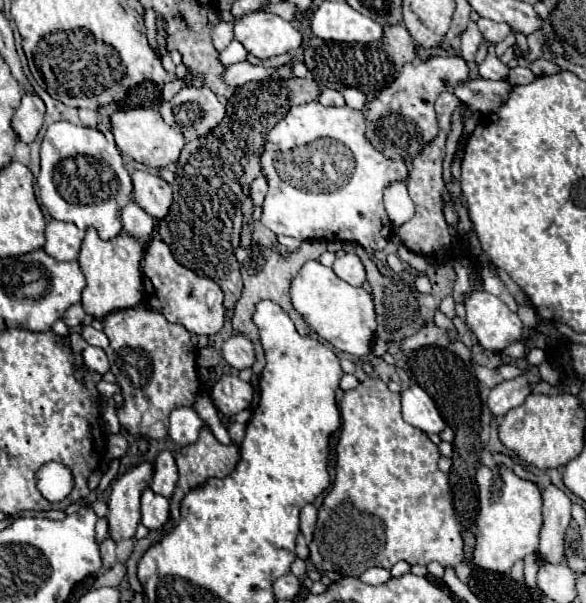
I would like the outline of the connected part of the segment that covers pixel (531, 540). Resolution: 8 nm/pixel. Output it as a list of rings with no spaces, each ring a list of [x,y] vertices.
[[[481,466],[477,472],[477,484],[479,484],[479,514],[477,514],[477,536],[475,536],[475,548],[471,560],[463,560],[455,566],[457,576],[467,582],[475,570],[487,570],[495,574],[505,574],[515,560],[525,558],[529,552],[537,550],[539,544],[539,528],[541,528],[541,490],[527,480],[517,478],[507,468],[495,468],[493,472],[487,466]]]

